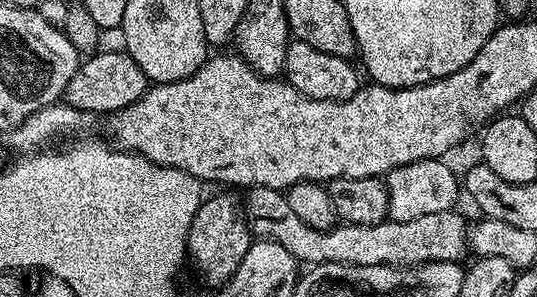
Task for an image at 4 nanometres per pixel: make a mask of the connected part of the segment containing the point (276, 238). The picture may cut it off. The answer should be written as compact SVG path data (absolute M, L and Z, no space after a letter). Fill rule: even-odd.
M253 186L246 191L246 194L247 199L242 199L241 209L244 218L247 220L247 227L251 229L252 235L259 240L281 244L281 248L285 248L285 252L289 252L295 258L296 262L306 264L308 267L329 264L330 262L340 262L346 266L420 266L426 262L459 262L460 260L463 260L463 257L468 257L469 254L469 222L466 222L466 220L459 215L459 212L456 212L455 210L433 212L433 216L420 216L418 220L405 220L404 222L393 222L388 220L386 222L378 222L372 226L369 224L336 224L329 230L315 230L313 227L305 224L305 222L301 220L301 216L296 216L293 212L293 208L289 208L289 200L284 191L265 188L264 186Z

